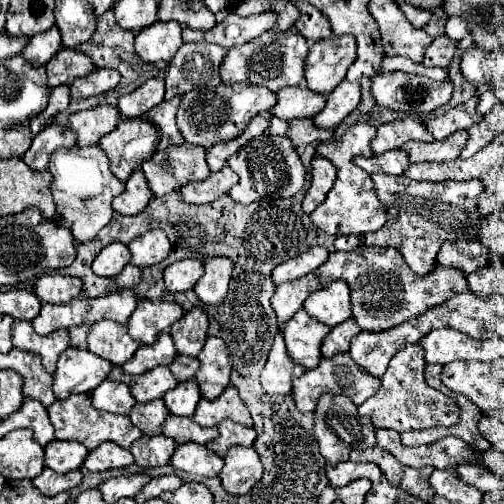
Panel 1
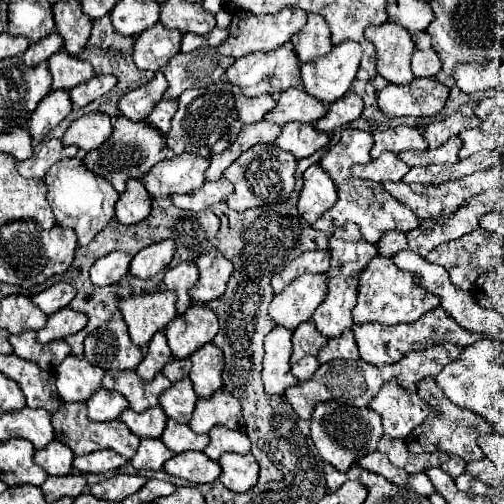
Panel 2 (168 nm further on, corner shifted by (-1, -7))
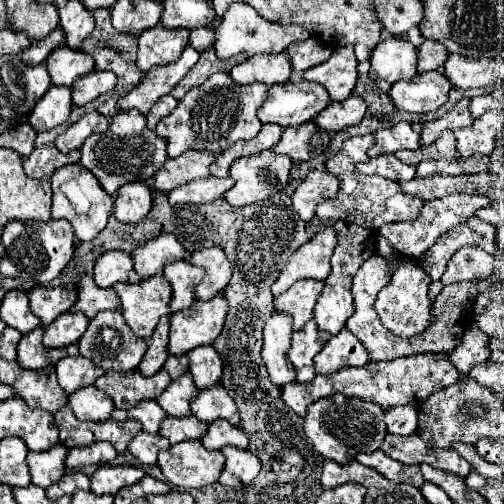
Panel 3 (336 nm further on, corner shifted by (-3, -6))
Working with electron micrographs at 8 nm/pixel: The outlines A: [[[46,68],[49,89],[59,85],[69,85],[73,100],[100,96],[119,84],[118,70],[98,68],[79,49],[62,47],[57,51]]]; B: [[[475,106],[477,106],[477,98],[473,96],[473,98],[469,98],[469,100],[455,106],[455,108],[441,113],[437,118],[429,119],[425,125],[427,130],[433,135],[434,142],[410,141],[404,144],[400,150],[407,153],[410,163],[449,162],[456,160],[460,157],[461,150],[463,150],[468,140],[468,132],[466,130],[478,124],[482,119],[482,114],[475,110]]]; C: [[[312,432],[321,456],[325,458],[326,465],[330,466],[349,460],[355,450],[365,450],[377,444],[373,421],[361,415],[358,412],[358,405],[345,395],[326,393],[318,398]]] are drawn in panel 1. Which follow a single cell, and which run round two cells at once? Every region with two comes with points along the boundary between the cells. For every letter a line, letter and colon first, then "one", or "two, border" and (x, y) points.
A: two, border (96, 67), (86, 75), (77, 77), (69, 85)
B: two, border (465, 131), (459, 129), (443, 139), (434, 141)
C: one

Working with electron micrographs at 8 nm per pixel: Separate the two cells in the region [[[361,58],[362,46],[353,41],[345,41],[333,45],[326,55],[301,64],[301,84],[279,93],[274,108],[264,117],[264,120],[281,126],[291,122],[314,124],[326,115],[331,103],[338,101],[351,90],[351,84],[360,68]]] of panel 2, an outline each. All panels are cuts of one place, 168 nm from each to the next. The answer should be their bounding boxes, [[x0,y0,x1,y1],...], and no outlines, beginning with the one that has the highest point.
[[301,41,362,106],[264,85,329,126]]

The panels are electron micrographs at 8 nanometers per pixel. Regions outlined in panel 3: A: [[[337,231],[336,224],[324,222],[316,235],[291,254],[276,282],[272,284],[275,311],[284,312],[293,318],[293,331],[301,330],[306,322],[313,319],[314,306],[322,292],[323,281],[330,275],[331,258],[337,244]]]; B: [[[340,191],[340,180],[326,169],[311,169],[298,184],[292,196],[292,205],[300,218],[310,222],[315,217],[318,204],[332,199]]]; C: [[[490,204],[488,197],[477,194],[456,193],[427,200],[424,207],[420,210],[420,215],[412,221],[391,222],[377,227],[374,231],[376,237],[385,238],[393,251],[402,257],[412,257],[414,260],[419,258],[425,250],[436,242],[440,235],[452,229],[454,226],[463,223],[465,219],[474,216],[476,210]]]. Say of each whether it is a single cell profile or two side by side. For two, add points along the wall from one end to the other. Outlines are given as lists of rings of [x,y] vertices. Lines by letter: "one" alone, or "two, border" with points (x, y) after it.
A: two, border (322, 281), (312, 278), (298, 279), (287, 289), (275, 296)
B: one
C: one

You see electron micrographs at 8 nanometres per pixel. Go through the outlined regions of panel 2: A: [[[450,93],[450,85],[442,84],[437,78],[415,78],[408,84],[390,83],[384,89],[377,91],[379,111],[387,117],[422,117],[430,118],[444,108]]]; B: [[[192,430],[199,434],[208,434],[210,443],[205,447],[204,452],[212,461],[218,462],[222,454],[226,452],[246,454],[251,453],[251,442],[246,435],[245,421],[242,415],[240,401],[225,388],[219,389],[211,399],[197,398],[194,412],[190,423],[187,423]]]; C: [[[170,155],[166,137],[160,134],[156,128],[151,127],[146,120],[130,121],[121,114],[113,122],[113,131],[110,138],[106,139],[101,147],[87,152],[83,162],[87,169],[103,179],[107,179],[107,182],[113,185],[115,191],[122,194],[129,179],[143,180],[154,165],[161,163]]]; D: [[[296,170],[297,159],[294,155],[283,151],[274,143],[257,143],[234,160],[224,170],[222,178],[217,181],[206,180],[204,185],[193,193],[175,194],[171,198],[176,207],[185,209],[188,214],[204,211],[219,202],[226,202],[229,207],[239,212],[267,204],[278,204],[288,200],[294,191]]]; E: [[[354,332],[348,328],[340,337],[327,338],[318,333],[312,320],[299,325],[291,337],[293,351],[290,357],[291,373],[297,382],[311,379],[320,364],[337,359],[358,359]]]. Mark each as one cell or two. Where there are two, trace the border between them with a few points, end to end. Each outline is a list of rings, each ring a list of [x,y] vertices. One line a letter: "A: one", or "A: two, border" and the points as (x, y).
A: one
B: two, border (243, 431), (218, 424), (206, 433)
C: one
D: two, border (223, 176), (234, 187), (225, 201)
E: two, border (328, 338), (316, 355), (320, 363)

